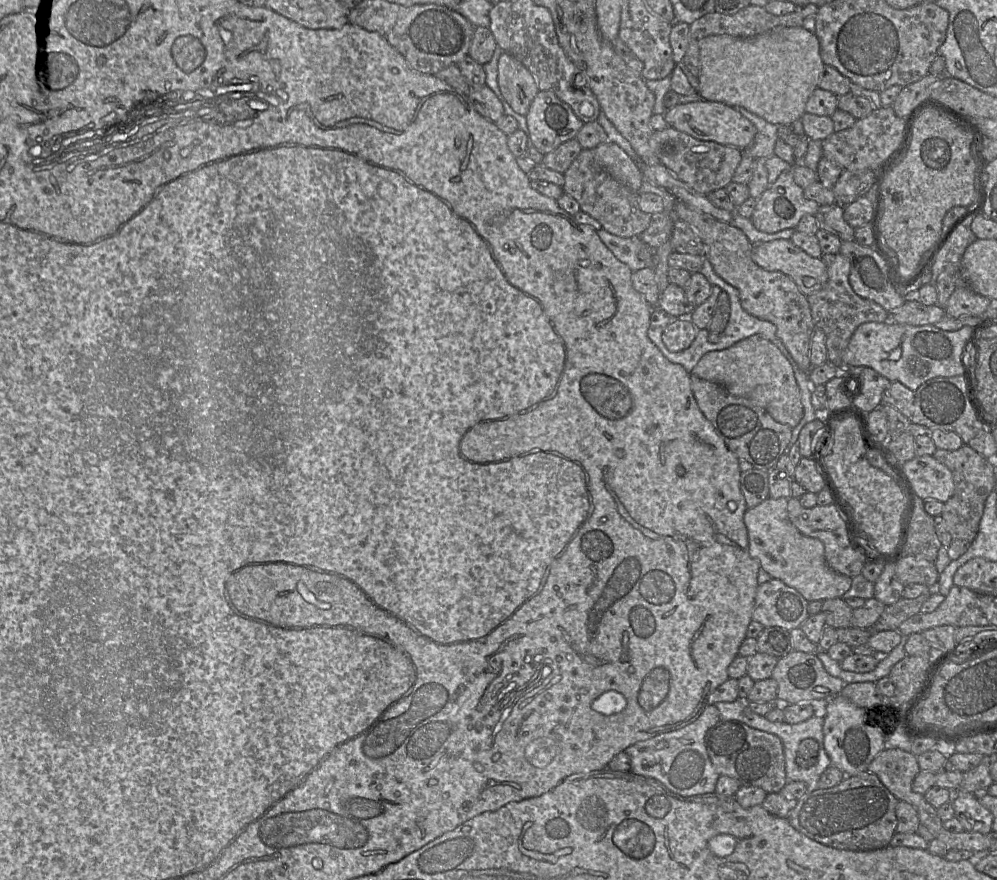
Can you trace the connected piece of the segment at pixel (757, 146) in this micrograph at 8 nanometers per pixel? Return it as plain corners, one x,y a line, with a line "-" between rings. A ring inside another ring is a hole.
731,106
747,118
756,128
753,142
741,150
742,155
752,158
768,158
774,155
774,146
779,139
779,126
751,113
741,106

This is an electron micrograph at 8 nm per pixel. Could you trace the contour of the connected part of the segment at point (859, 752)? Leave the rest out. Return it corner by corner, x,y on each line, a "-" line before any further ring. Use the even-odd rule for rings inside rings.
841,695
829,699
823,710
816,715
823,716
823,746
833,765
845,776
868,772
868,767
874,758
885,749
886,730
882,725
874,726
867,713
868,708
860,708

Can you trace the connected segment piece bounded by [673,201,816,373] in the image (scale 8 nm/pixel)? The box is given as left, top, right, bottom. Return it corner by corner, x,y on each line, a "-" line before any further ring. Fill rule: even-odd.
680,201
675,203
673,217
687,223
695,231
715,273
737,289
742,307
749,314
773,323
777,337
784,343
798,367
808,373
812,369
810,341
816,326
807,296
799,290
796,283
781,272
768,271
758,266
751,258
752,244
747,236
730,223
719,221

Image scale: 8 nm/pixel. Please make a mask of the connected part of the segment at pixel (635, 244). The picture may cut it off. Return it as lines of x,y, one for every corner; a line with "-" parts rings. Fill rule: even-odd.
599,229
597,235
613,255
630,270
636,271
653,267
655,249
644,243
640,237
618,237

